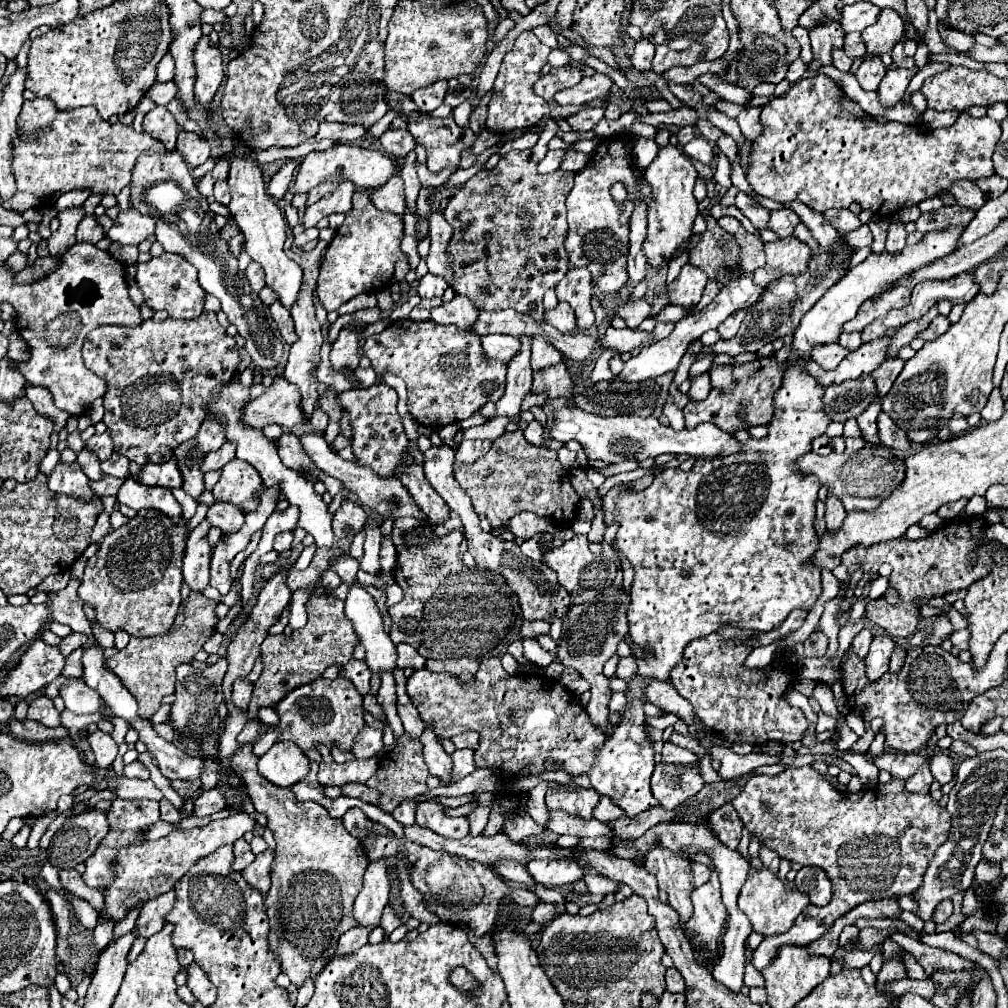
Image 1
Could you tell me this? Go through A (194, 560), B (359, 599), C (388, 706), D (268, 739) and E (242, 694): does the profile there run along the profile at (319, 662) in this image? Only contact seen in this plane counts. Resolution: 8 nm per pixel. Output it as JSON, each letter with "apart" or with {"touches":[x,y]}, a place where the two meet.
{"A":"apart","B":{"touches":[351,621]},"C":"apart","D":{"touches":[297,688]},"E":{"touches":[251,697]}}

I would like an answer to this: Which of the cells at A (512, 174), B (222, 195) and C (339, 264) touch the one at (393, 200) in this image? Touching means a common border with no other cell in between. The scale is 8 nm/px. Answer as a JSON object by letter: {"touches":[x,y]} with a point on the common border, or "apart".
{"A":"apart","B":"apart","C":{"touches":[382,209]}}

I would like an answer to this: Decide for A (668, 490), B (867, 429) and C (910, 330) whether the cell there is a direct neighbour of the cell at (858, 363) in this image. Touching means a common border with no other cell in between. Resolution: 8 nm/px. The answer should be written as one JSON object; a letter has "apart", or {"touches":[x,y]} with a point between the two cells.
{"A":{"touches":[812,374]},"B":"apart","C":{"touches":[888,347]}}

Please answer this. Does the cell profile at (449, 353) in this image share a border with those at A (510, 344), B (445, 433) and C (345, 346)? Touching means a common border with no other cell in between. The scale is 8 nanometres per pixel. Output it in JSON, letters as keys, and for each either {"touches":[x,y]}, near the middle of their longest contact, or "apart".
{"A":{"touches":[486,353]},"B":{"touches":[447,424]},"C":{"touches":[360,347]}}

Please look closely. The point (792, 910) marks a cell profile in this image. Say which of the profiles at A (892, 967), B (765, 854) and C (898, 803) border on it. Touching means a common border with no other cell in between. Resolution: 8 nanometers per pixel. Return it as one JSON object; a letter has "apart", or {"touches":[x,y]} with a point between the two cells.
{"A":"apart","B":{"touches":[770,868]},"C":{"touches":[792,923]}}

